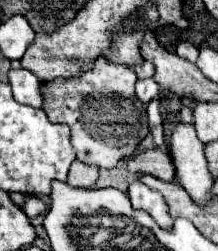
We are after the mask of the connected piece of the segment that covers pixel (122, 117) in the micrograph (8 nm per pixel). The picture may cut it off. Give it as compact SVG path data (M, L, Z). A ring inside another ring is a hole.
M99 58L91 70L79 76L41 84L43 110L51 122L71 128L71 144L79 162L97 168L115 168L119 160L135 154L137 144L149 134L145 104L135 96L135 82L133 68Z

